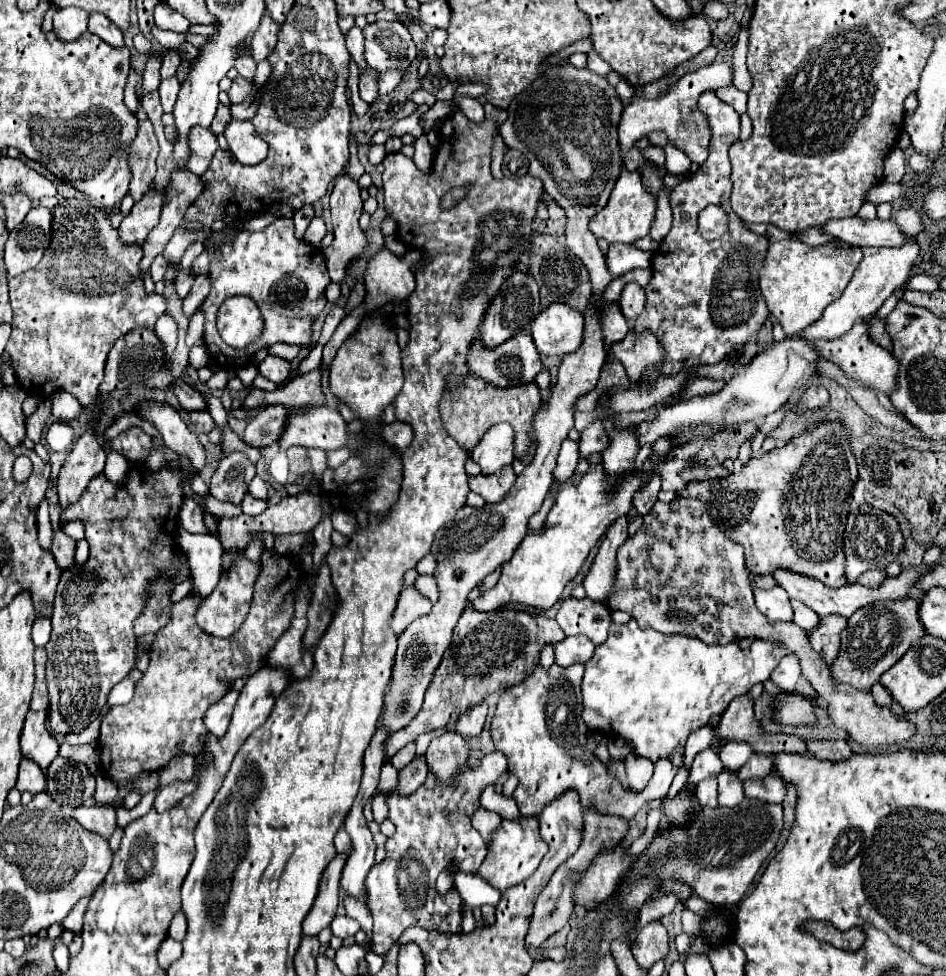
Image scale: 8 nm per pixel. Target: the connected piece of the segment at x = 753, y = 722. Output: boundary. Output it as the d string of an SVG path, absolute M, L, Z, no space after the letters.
M739 695L733 699L723 713L721 723L715 727L717 735L727 741L745 741L751 745L753 753L779 753L779 751L793 751L805 755L805 743L797 735L785 733L765 733L761 723L753 715L753 699L749 695Z

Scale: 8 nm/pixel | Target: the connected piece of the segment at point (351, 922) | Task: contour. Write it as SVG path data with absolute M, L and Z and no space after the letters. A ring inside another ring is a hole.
M335 917L331 923L331 929L333 929L335 937L347 939L347 937L353 937L361 929L361 925L351 917Z

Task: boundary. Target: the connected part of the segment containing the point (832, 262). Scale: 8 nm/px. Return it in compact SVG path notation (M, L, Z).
M795 239L771 241L765 265L759 271L759 281L767 307L777 317L787 337L795 337L803 329L813 325L821 317L823 309L831 301L839 299L839 295L843 295L861 259L861 249L853 249L843 241L829 241L817 247L805 245Z

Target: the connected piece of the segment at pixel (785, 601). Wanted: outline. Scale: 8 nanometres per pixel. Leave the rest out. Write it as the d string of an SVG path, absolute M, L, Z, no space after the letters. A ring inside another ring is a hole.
M781 587L773 589L755 589L755 605L769 619L769 623L789 623L793 621L793 609L789 603L789 595Z

